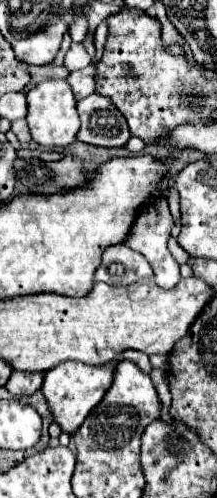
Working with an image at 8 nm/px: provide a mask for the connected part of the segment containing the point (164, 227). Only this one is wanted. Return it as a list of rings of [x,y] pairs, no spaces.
[[[159,197],[153,203],[149,203],[147,207],[141,209],[141,213],[137,215],[137,219],[131,227],[131,233],[125,241],[127,247],[135,249],[137,253],[141,253],[149,261],[149,265],[153,267],[153,273],[155,273],[155,283],[163,289],[171,289],[181,279],[179,277],[179,265],[167,249],[167,239],[169,239],[171,229],[173,229],[173,219],[171,219],[171,213],[169,213],[169,207],[167,207],[167,199]]]

